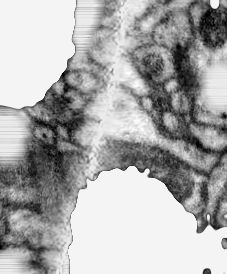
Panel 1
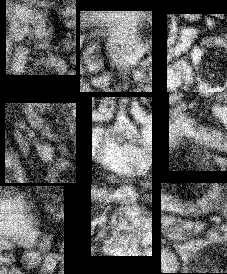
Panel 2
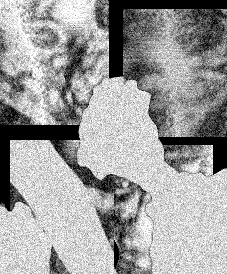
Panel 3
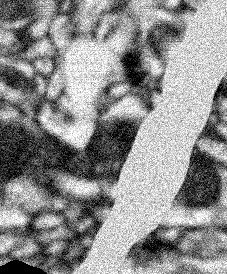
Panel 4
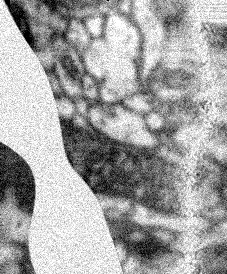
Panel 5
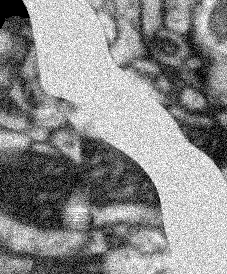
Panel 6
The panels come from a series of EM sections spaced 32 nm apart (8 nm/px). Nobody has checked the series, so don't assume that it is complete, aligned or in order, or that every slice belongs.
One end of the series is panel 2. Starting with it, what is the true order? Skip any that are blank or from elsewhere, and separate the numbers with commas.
2, 1, 4, 3, 5, 6

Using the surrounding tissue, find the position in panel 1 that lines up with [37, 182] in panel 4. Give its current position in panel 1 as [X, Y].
[40, 217]

